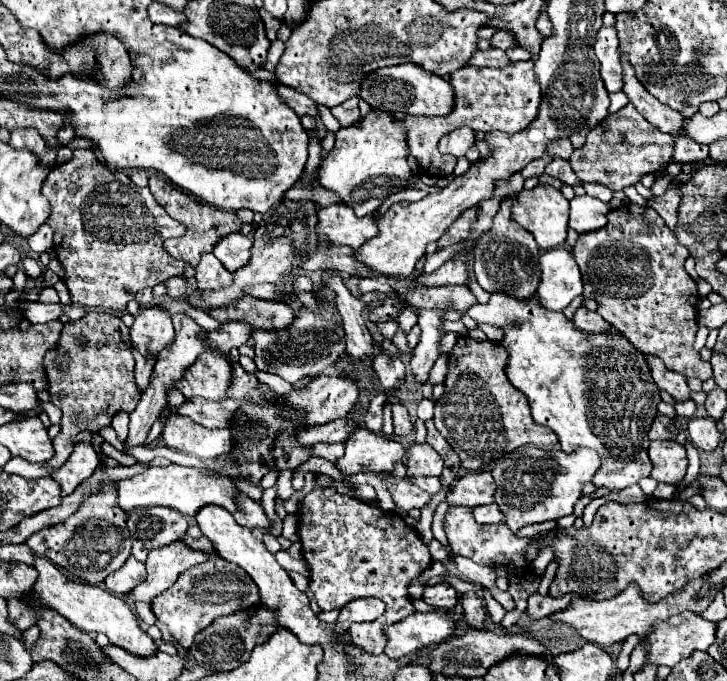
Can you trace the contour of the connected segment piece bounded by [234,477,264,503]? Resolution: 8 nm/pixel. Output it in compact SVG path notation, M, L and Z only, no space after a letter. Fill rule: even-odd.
M240 477L234 478L234 483L237 485L239 491L245 493L252 500L261 503L261 498L264 489L259 485L252 484L251 482L244 480Z

